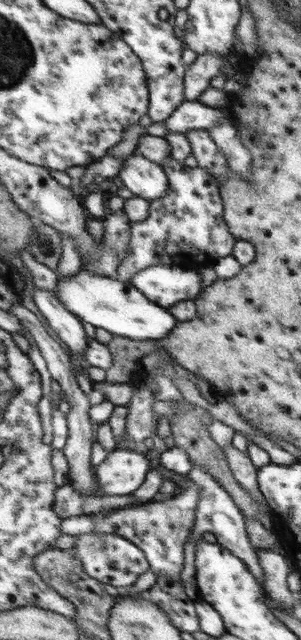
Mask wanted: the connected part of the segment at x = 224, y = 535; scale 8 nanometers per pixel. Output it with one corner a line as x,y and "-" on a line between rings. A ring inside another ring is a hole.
194,463
192,471
188,474
200,487
200,504
198,504
196,523
192,527
190,537
194,542
197,542
202,533
212,533
218,544
224,546
226,549
236,554
246,565
249,570
256,576
259,584
263,587
263,569
260,565
260,560
257,554
256,548
250,541
250,536
246,525
246,516
243,511
238,508
238,505
234,502
234,499
222,488
222,486
216,481
213,475
210,475
203,465

